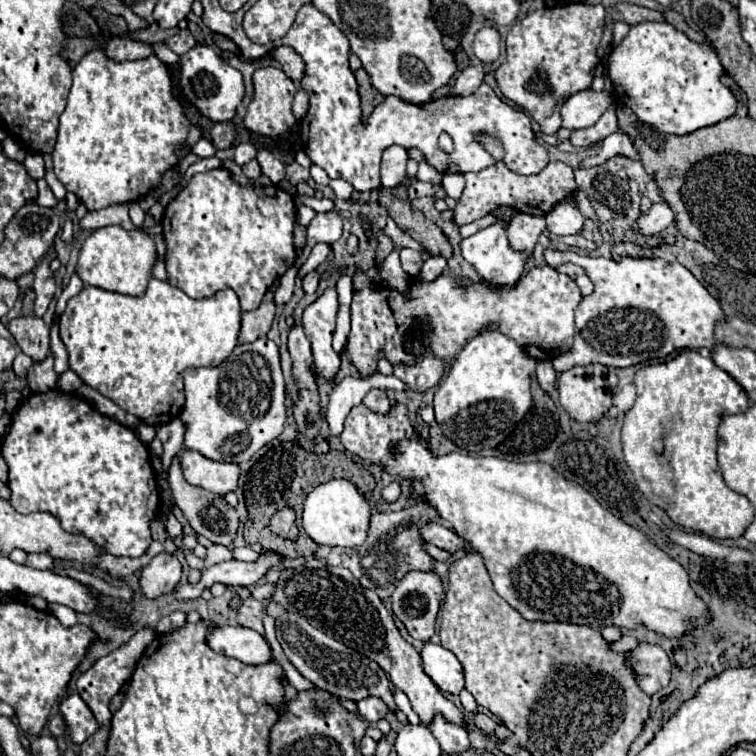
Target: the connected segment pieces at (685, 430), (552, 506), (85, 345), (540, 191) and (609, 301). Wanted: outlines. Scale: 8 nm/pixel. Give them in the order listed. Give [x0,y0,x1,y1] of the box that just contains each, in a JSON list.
[[621,351,755,541],[341,403,709,639],[59,277,241,425],[455,161,577,223],[545,249,723,373]]

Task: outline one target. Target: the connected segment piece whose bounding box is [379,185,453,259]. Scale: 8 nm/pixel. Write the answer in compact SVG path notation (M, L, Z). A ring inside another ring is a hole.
M405 185L395 189L379 189L379 201L389 209L391 219L415 241L419 241L431 255L441 255L445 259L453 255L453 247L445 233L433 221L425 219L421 211L413 211Z

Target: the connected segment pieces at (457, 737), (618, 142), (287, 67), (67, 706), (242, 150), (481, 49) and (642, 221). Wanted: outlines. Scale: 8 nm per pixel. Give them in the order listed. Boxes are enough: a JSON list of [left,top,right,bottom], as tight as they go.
[[427,713,469,753],[579,133,637,169],[271,45,305,81],[59,693,99,745],[233,143,255,165],[475,27,501,63],[639,201,675,235]]

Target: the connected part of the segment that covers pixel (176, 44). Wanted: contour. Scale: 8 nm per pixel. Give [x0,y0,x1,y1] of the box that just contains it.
[165,29,195,55]

